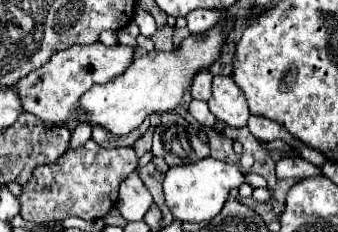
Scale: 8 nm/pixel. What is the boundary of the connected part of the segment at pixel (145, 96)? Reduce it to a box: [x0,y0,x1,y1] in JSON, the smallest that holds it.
[76,19,226,137]

